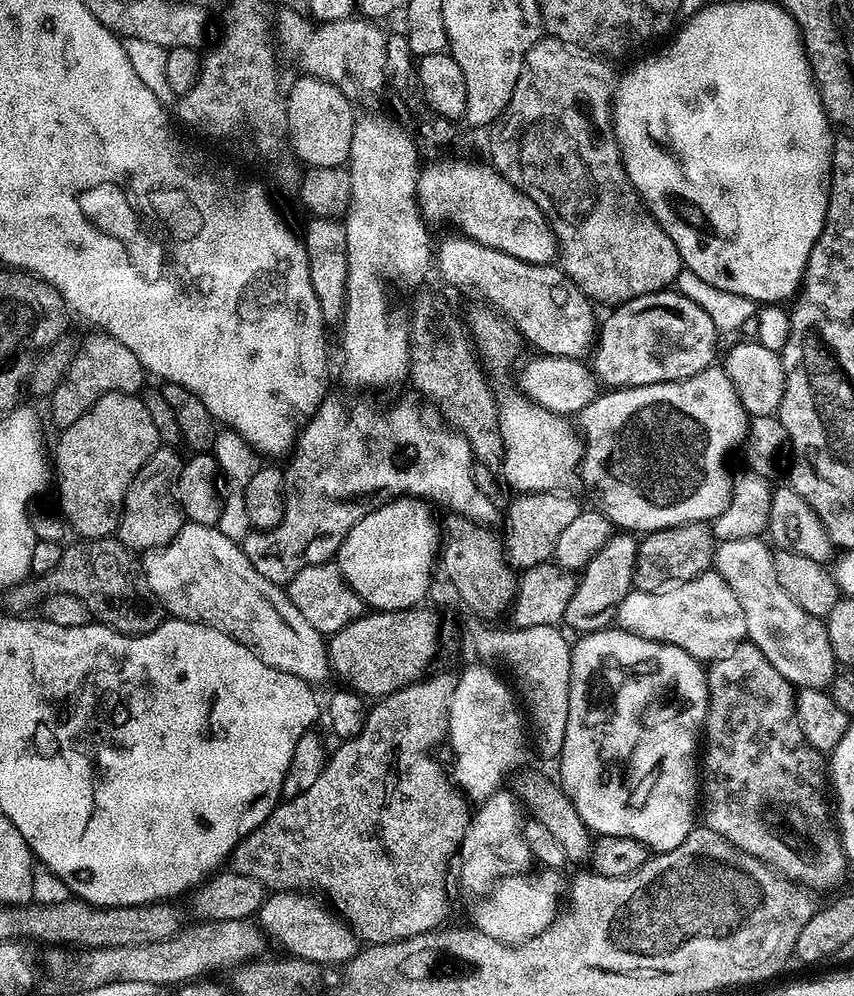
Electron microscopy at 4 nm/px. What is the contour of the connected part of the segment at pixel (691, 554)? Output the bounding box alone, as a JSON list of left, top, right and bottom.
[632,523,714,592]

